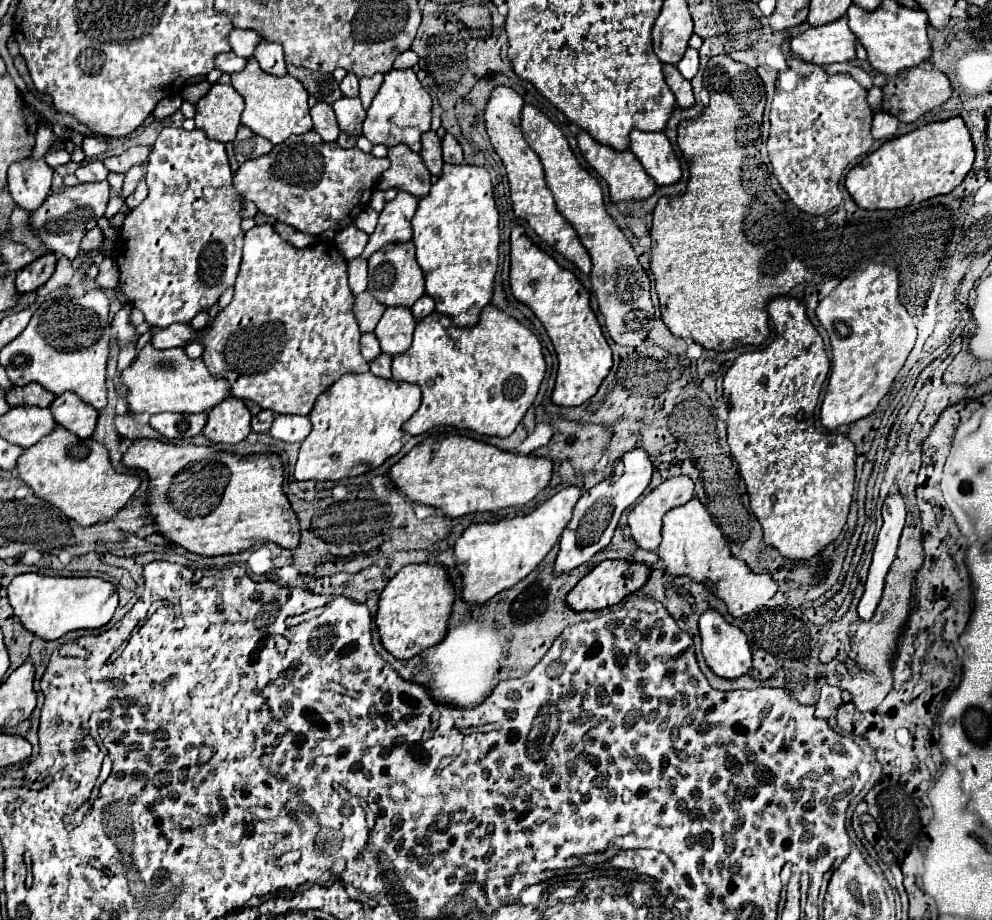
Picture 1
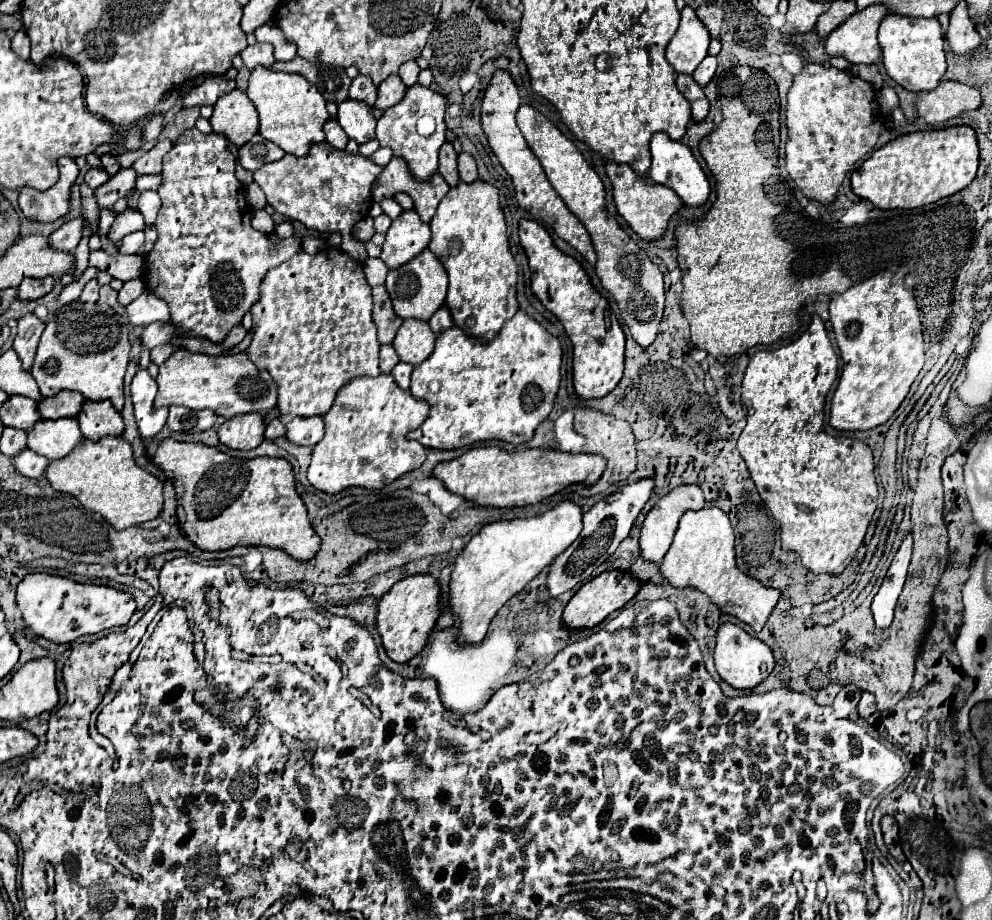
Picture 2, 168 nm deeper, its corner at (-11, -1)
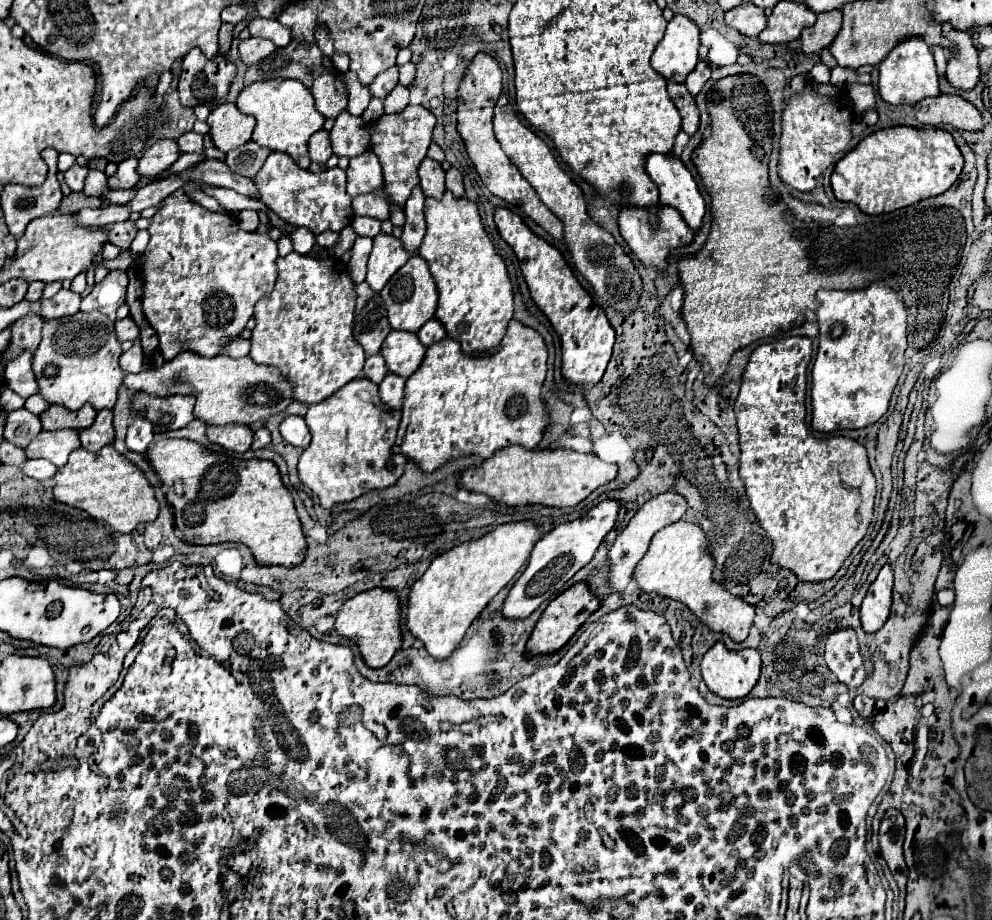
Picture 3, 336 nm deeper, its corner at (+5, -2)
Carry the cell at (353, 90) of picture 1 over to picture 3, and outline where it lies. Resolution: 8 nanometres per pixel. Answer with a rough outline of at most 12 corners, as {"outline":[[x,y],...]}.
{"outline":[[352,70],[344,72],[348,108],[360,116],[370,102],[370,90]]}

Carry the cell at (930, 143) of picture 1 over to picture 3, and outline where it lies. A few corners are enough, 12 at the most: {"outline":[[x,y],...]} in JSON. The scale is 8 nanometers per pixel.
{"outline":[[950,132],[866,136],[832,190],[866,214],[946,192],[964,166]]}

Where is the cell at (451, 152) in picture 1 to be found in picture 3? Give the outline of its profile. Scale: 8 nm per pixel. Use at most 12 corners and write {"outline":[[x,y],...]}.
{"outline":[[456,168],[446,172],[446,188],[464,196],[462,174]]}

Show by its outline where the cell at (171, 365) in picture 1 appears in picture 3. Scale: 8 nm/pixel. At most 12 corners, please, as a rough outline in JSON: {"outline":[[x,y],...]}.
{"outline":[[182,352],[124,378],[170,396],[194,388],[194,416],[252,424],[292,402],[276,368]]}

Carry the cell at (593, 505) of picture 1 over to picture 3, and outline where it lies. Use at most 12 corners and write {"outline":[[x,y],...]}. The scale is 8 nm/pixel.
{"outline":[[618,500],[558,524],[532,550],[502,608],[528,618],[592,560]]}

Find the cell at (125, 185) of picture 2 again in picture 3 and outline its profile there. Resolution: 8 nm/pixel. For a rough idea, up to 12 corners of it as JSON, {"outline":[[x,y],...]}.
{"outline":[[136,158],[118,164],[114,176],[108,178],[108,188],[132,188],[138,182]]}

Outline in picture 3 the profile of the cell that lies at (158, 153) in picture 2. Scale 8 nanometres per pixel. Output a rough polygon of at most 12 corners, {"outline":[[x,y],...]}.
{"outline":[[160,138],[144,150],[136,172],[154,178],[174,164],[176,142]]}

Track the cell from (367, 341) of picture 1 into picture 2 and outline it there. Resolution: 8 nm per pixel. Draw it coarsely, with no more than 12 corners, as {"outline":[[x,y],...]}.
{"outline":[[392,345],[380,347],[380,369],[390,373],[400,359]]}

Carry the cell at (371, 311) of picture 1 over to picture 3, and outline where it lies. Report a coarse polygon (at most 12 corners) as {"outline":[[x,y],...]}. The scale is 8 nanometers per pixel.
{"outline":[[366,282],[356,286],[354,336],[366,356],[392,332],[384,302]]}

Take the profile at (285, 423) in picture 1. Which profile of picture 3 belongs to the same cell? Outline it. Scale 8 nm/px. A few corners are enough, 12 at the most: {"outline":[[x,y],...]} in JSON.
{"outline":[[286,416],[280,434],[288,444],[306,448],[310,430],[302,416]]}

